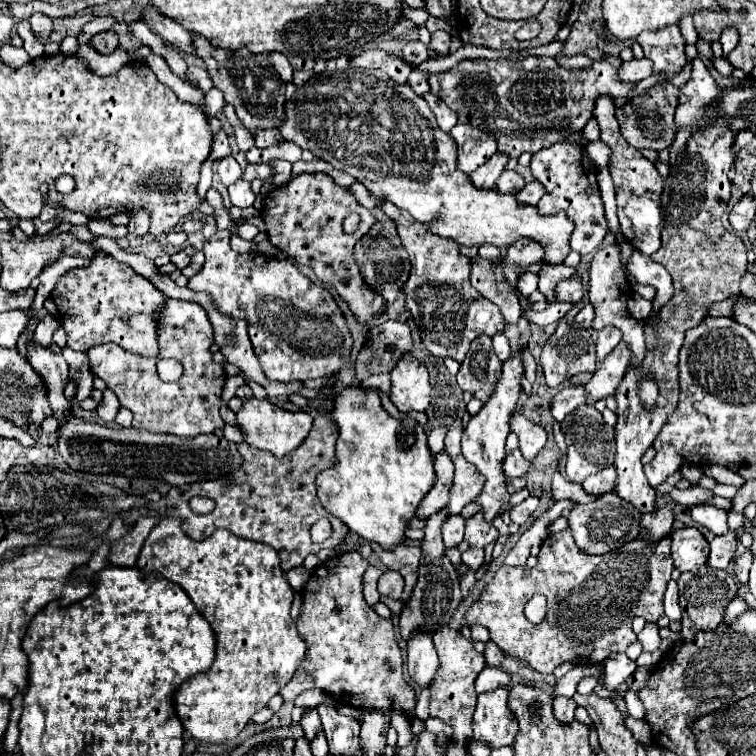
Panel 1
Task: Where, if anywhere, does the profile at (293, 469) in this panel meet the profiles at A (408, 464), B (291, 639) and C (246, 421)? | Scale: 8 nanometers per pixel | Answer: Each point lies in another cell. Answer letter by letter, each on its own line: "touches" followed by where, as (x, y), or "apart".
A: touches (327, 468)
B: touches (232, 534)
C: touches (285, 454)

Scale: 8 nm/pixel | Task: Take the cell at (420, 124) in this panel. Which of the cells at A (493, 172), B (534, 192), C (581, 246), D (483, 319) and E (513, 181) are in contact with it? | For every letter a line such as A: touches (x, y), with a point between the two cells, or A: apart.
A: touches (477, 186)
B: touches (523, 205)
C: touches (566, 216)
D: touches (419, 220)
E: touches (503, 193)

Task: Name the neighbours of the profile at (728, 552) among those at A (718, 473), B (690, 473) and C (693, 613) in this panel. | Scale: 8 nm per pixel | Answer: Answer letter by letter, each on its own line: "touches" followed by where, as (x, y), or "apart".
A: apart
B: apart
C: touches (716, 568)

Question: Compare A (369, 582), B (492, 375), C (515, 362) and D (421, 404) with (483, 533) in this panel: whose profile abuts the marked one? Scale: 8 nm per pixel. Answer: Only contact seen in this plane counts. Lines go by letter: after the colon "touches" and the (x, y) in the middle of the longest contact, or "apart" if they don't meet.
A: apart
B: apart
C: touches (486, 519)
D: apart

